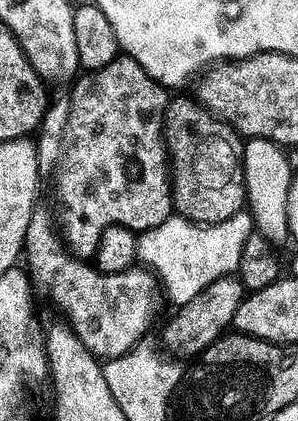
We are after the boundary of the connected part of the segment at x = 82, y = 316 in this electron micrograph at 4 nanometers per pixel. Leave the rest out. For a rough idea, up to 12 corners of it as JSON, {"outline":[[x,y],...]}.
{"outline":[[32,222],[25,251],[96,359],[151,335],[154,271],[106,275]]}

